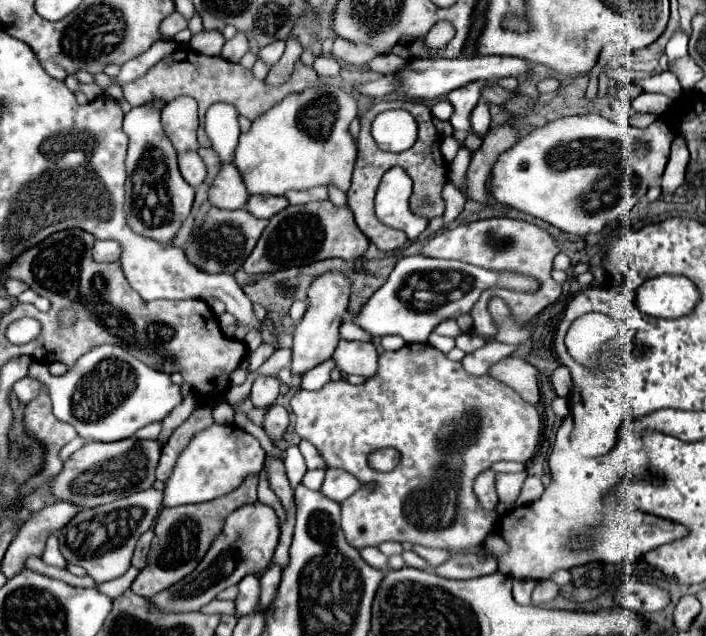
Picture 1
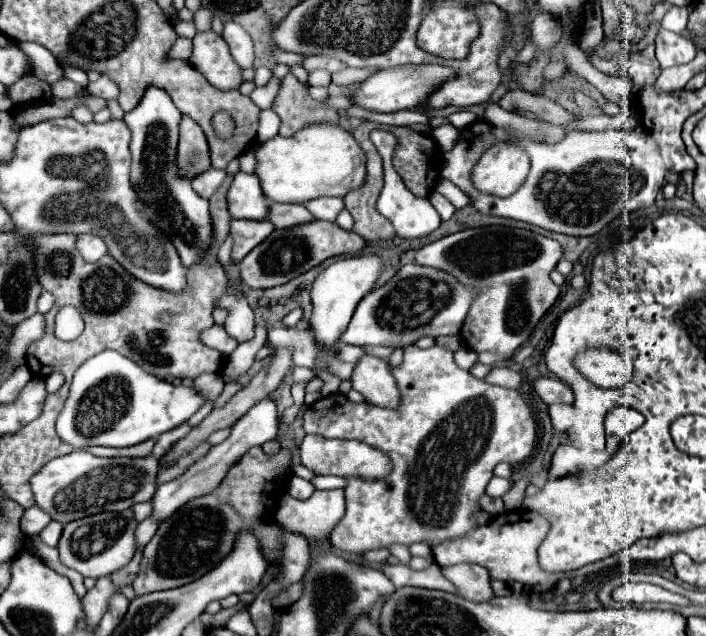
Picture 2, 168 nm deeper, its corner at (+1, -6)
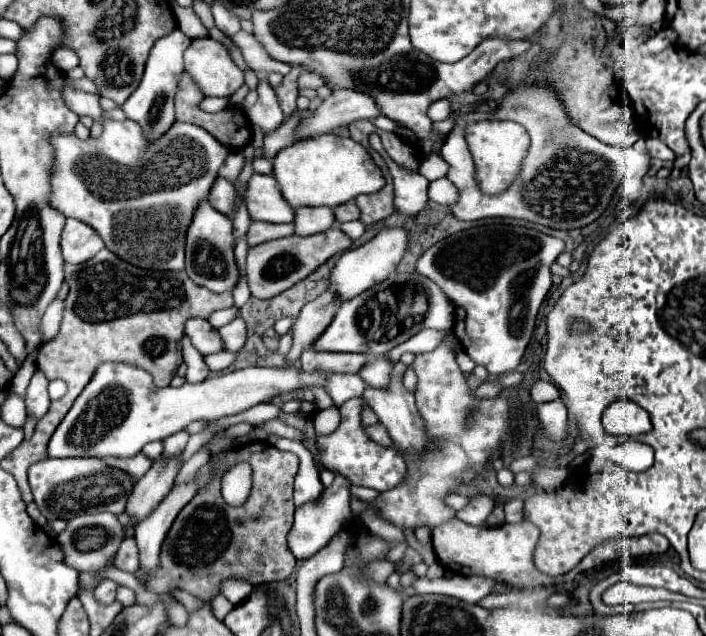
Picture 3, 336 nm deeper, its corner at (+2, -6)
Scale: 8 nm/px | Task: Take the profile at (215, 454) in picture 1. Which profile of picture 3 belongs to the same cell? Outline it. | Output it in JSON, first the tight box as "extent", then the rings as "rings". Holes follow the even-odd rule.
{"extent":[115,538,139,572],"rings":[[[125,538],[117,556],[115,556],[115,566],[125,572],[137,572],[139,570],[139,548],[135,538]]]}

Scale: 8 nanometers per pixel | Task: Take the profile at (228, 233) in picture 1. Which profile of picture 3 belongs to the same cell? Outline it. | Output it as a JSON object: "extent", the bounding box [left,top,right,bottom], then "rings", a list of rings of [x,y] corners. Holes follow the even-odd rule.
{"extent":[247,222,293,246],"rings":[[[251,222],[249,232],[247,232],[247,244],[257,246],[275,238],[291,236],[293,226],[291,224],[269,224],[269,222]]]}

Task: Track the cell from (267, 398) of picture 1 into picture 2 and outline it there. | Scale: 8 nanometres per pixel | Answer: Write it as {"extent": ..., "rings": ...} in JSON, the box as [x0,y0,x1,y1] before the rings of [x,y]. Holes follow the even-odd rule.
{"extent":[152,398,280,522],"rings":[[[266,398],[264,402],[258,402],[256,406],[252,406],[234,426],[232,426],[232,434],[222,442],[216,444],[208,450],[208,454],[204,454],[200,460],[196,460],[188,470],[184,470],[184,474],[180,474],[180,478],[174,478],[170,482],[164,482],[158,486],[156,494],[152,496],[152,518],[156,522],[164,522],[168,516],[172,516],[180,506],[184,506],[188,500],[192,498],[200,498],[206,496],[208,492],[216,490],[220,486],[220,482],[224,480],[226,472],[230,470],[232,464],[236,464],[250,448],[254,446],[262,446],[264,442],[270,442],[278,436],[280,430],[280,418],[276,412],[276,404],[272,398]]]}

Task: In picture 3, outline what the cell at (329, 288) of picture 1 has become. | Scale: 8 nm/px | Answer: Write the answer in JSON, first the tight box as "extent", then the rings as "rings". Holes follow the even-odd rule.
{"extent":[329,228,407,304],"rings":[[[383,228],[367,244],[343,252],[341,258],[337,260],[337,264],[333,266],[331,276],[329,276],[329,284],[331,284],[331,290],[337,296],[337,302],[339,304],[347,302],[347,300],[359,296],[361,292],[369,290],[371,286],[375,286],[377,282],[383,282],[397,268],[405,248],[407,248],[407,234],[405,234],[405,230],[401,230],[401,228]]]}

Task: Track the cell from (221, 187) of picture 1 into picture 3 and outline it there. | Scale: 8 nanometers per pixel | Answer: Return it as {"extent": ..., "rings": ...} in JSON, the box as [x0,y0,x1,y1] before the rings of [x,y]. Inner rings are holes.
{"extent":[243,174,293,222],"rings":[[[253,174],[245,186],[243,200],[251,220],[263,220],[263,222],[293,220],[293,208],[283,200],[273,176]]]}

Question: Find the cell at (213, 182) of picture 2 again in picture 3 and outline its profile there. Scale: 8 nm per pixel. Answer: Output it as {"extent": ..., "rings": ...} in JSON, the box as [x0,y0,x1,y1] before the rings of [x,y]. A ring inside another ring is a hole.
{"extent":[209,176,235,214],"rings":[[[217,176],[215,180],[215,186],[211,186],[211,194],[209,194],[209,204],[223,212],[223,214],[229,214],[231,208],[233,208],[233,202],[235,202],[235,188],[229,180]]]}

